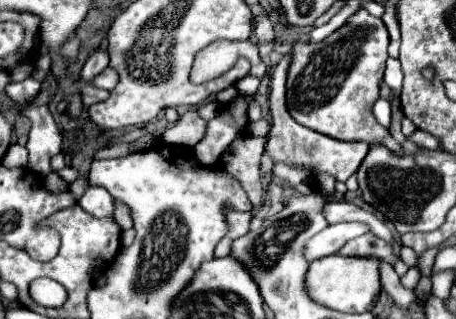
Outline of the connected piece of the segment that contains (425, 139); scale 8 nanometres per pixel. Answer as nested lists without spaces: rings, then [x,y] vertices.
[[[416,129],[416,131],[410,135],[410,139],[412,139],[416,145],[424,147],[424,149],[440,149],[440,147],[438,147],[438,139],[436,139],[434,135],[422,131],[422,129]]]

